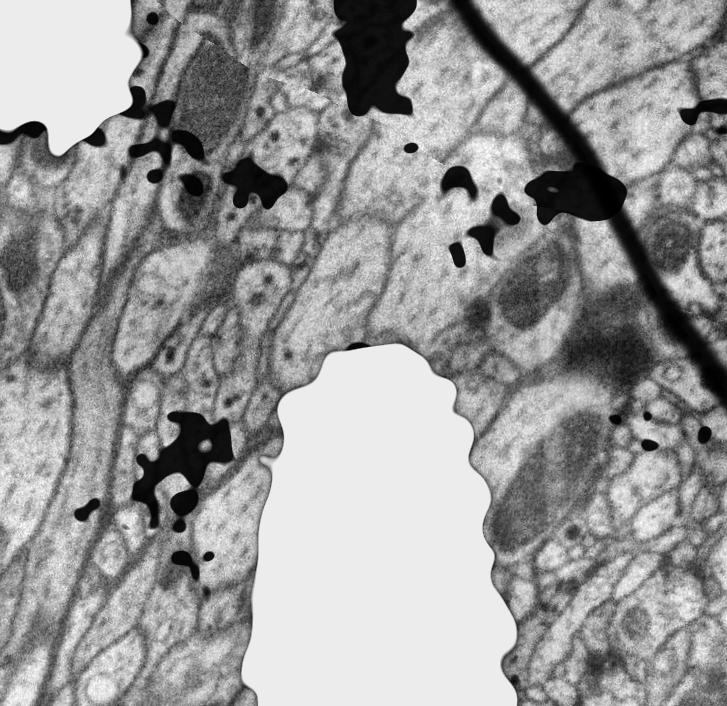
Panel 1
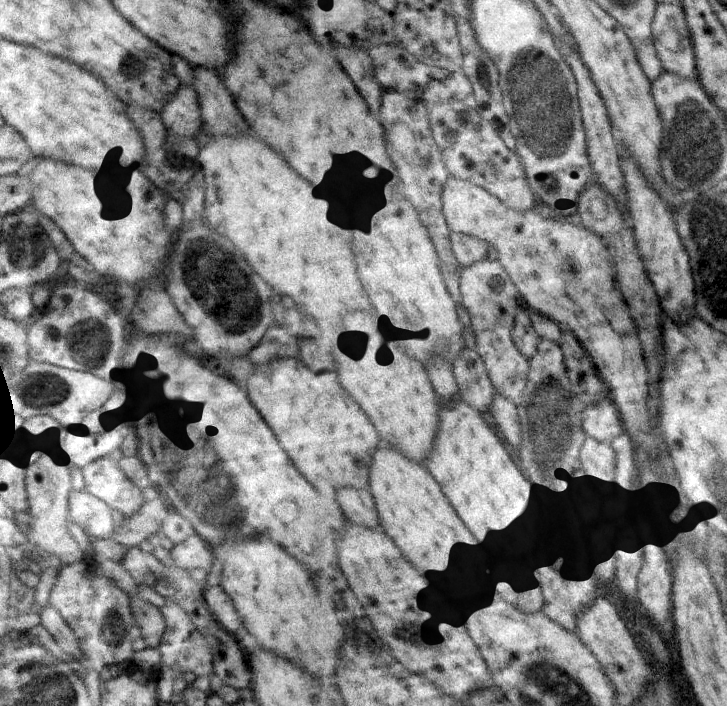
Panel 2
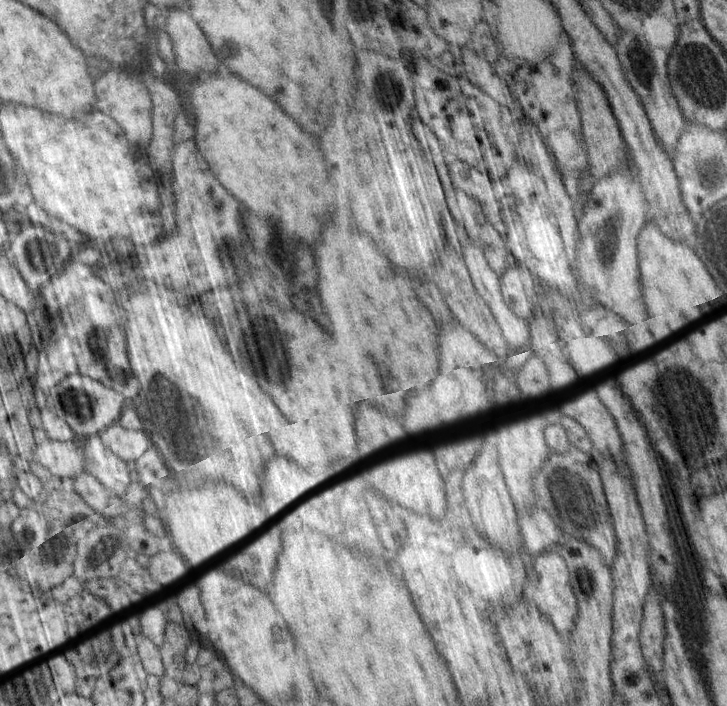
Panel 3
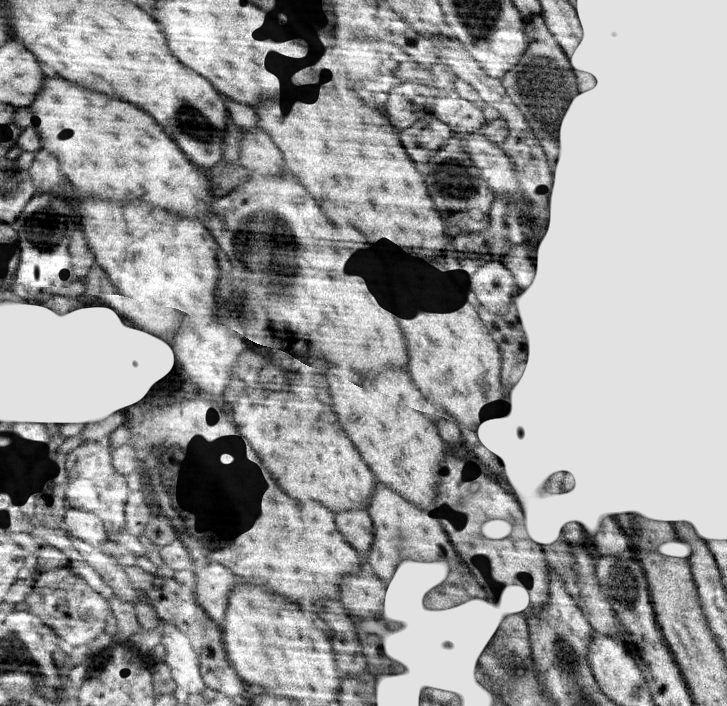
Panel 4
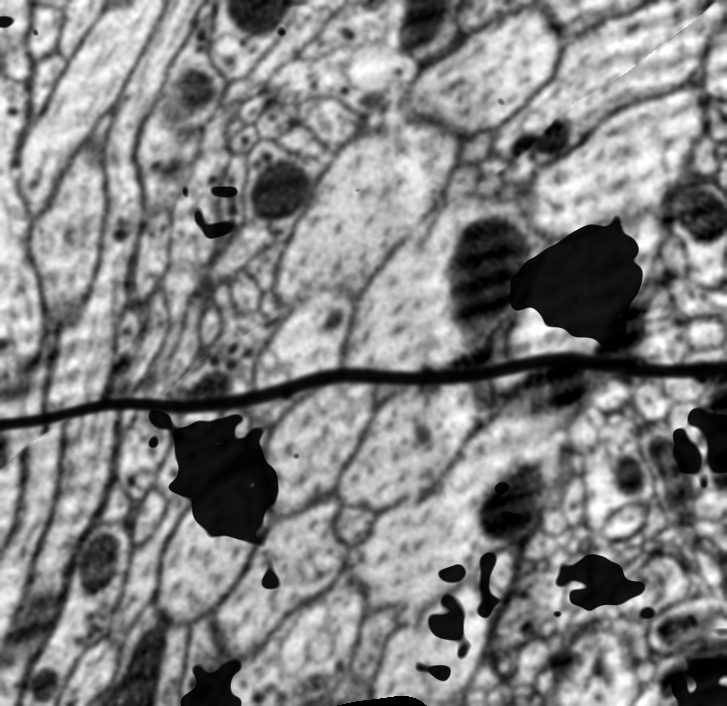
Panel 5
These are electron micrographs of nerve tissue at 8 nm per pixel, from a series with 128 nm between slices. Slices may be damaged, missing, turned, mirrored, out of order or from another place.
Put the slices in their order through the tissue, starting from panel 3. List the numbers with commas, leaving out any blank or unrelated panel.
3, 2, 1, 4, 5

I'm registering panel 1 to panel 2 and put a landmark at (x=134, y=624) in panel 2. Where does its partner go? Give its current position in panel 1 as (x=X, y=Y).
(x=611, y=623)

